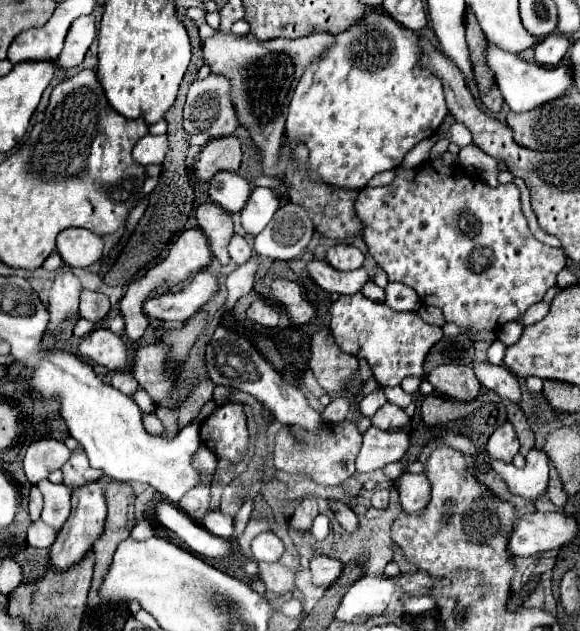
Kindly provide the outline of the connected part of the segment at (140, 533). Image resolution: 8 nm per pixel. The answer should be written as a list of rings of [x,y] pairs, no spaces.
[[[149,520],[137,522],[137,524],[133,526],[133,530],[131,530],[131,538],[133,538],[133,540],[145,540],[145,538],[149,538],[149,536],[153,536],[153,526],[151,526]]]

